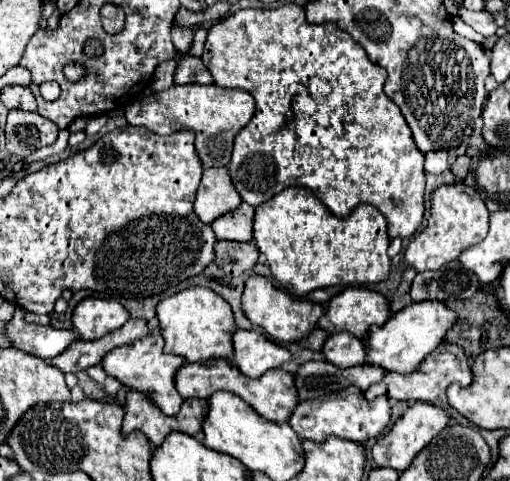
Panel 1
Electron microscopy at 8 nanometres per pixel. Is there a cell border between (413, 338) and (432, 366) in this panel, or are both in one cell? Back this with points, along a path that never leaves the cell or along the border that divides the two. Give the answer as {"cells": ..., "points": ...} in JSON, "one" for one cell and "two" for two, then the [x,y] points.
{"cells":"two","points":[[385,371],[399,372],[400,374],[412,373],[420,366],[424,358],[428,357],[428,354],[431,354],[445,341]]}

